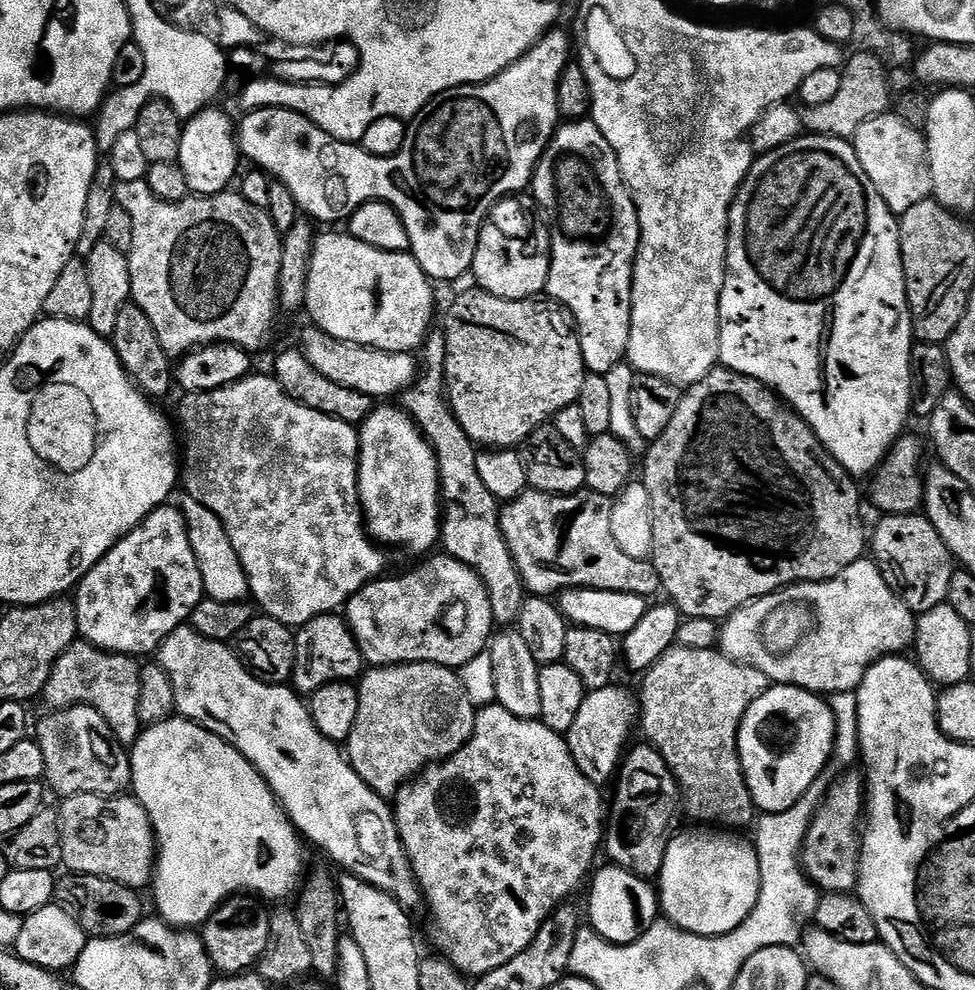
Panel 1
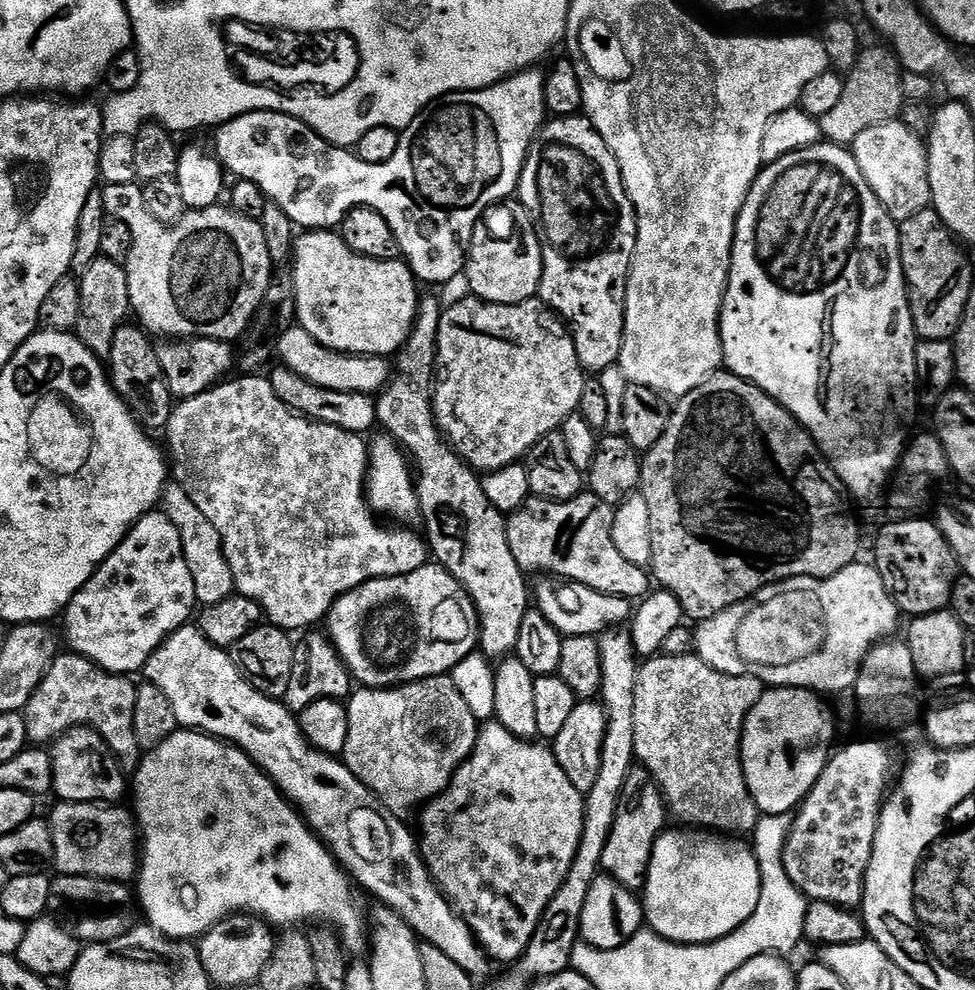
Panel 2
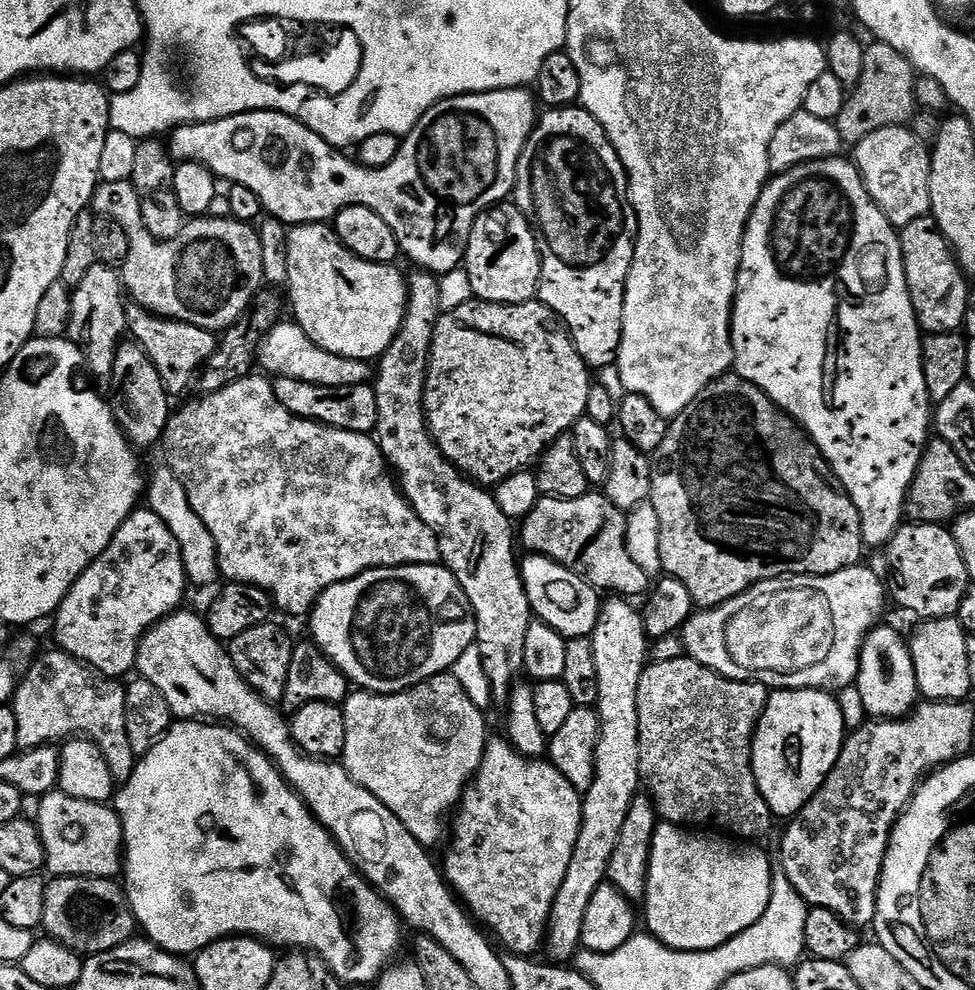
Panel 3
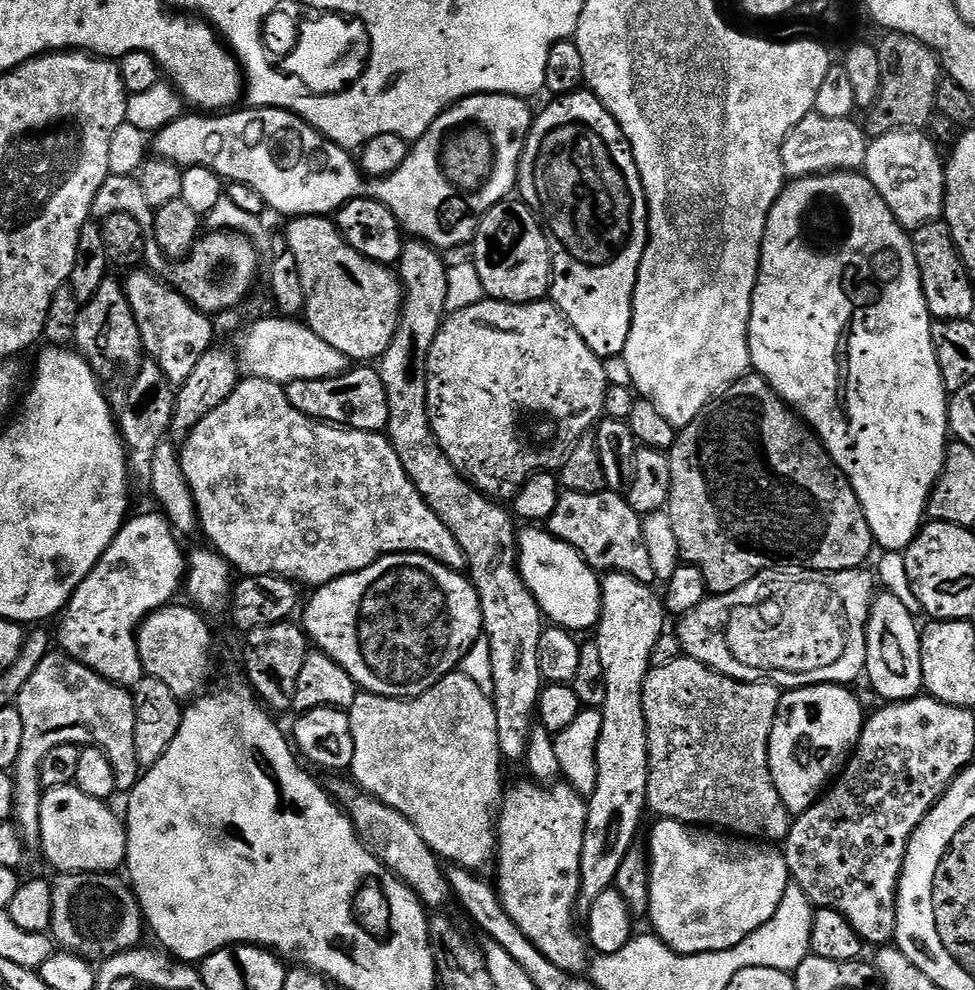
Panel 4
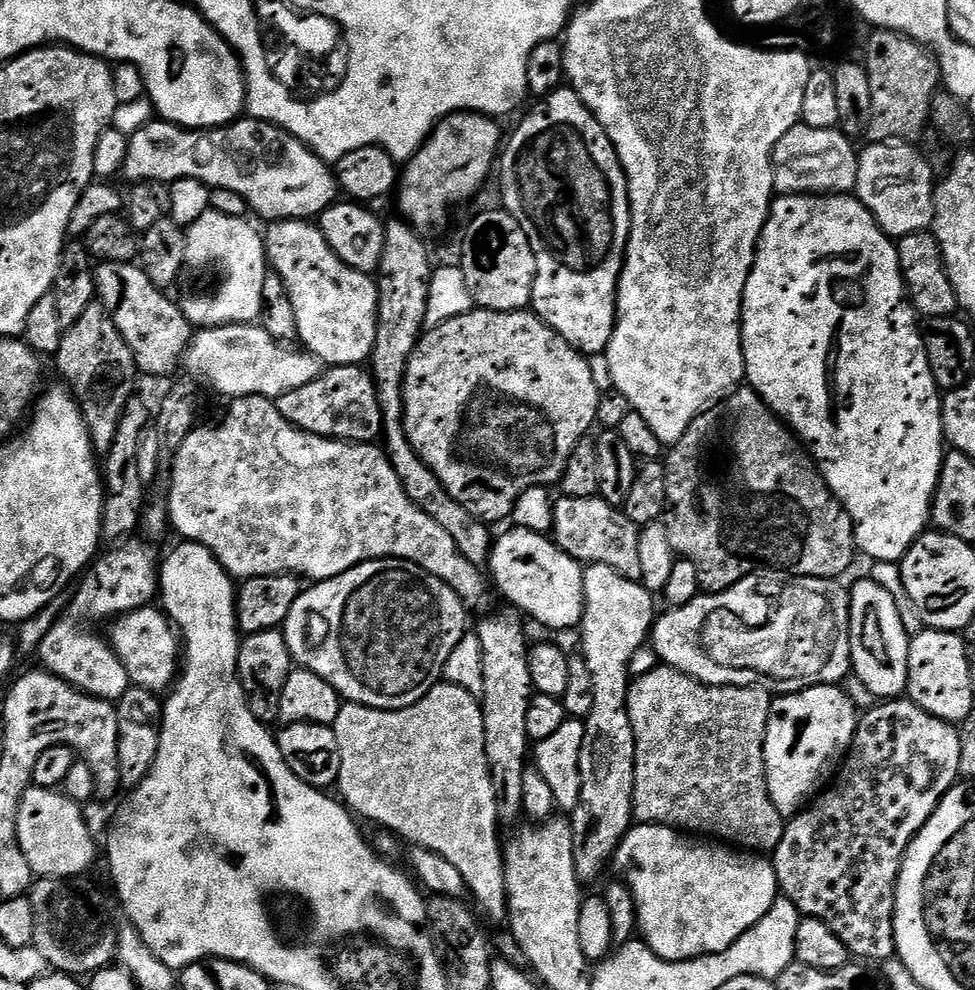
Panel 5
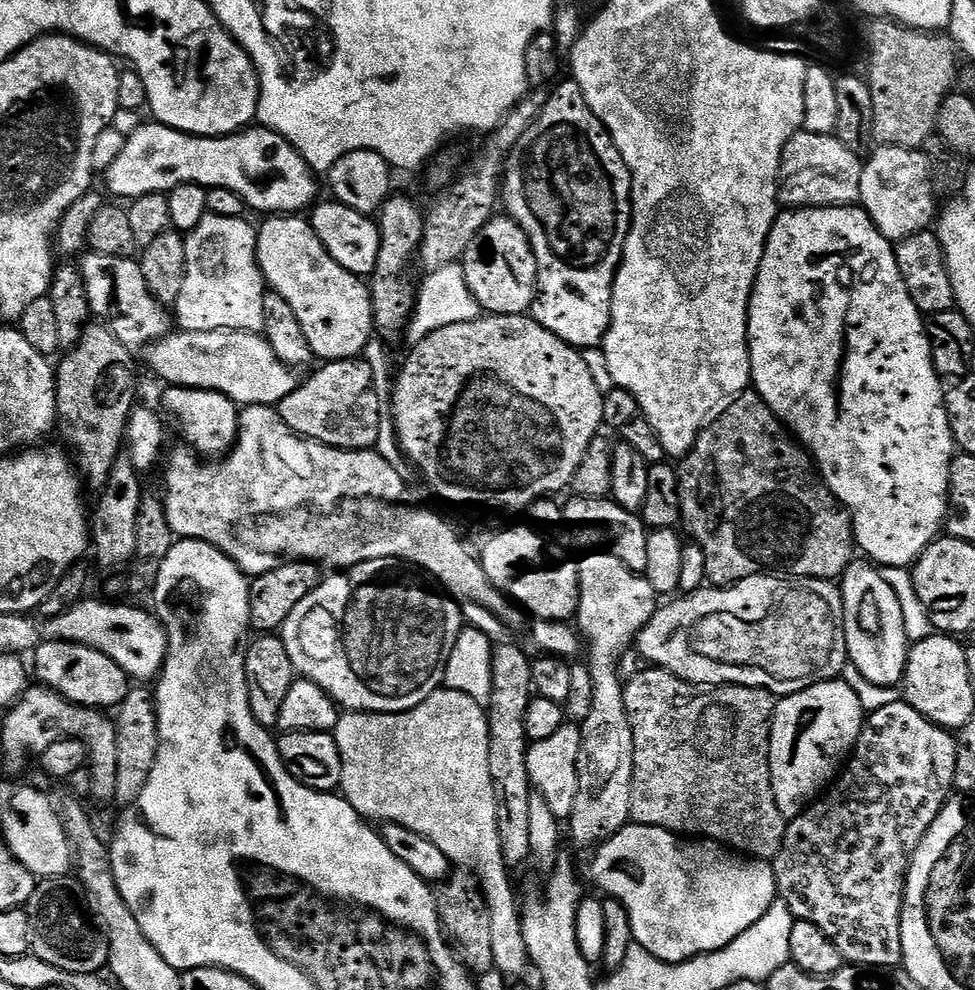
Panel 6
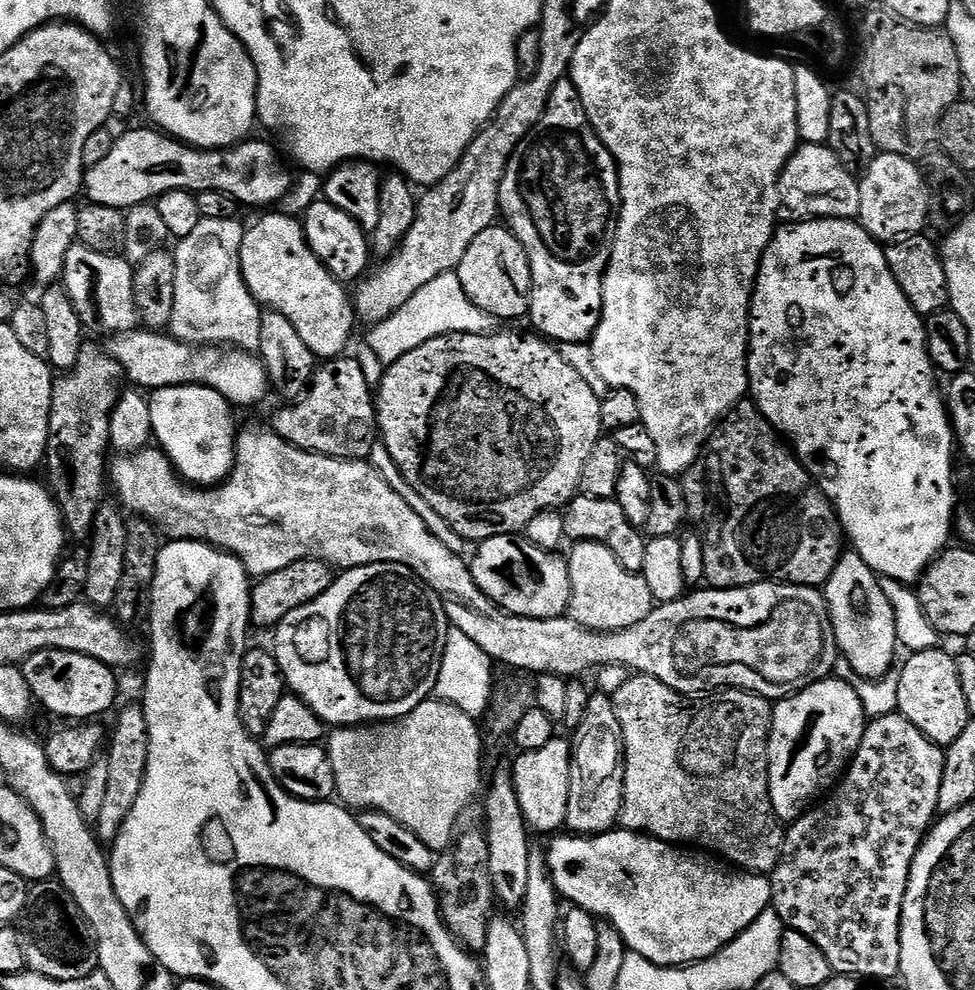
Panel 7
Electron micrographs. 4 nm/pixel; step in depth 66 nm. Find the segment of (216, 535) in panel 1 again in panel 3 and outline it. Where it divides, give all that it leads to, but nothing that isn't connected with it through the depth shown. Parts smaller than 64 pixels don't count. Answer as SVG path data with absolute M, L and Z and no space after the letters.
M171 469L165 471L165 476L150 476L146 488L146 502L149 502L149 511L162 518L172 536L179 542L179 552L182 554L184 574L189 585L197 584L204 588L221 575L220 557L216 554L216 543L210 530L202 522L200 515L190 506L184 483Z

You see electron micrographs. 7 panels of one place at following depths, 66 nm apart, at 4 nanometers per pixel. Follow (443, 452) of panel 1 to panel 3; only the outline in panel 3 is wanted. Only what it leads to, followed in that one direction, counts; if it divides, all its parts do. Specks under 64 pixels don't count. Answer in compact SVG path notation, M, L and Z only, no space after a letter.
M423 270L409 271L406 276L406 283L408 285L408 299L406 301L406 307L404 309L404 321L400 324L398 334L392 342L390 342L388 349L385 350L384 355L380 357L378 361L378 367L374 372L374 387L376 389L376 401L378 402L378 422L376 423L376 430L374 433L375 439L380 445L380 455L384 457L385 461L389 465L392 464L396 467L396 472L400 475L399 483L402 485L402 492L405 497L410 501L416 513L420 515L421 522L427 526L432 533L434 533L435 543L438 545L438 556L443 561L446 567L452 571L456 576L456 580L462 586L462 590L466 594L468 600L468 607L472 609L472 614L475 618L476 624L476 638L475 645L478 647L479 654L481 656L483 670L489 680L489 684L492 688L492 701L495 705L505 705L511 692L514 679L510 671L517 672L523 667L523 654L524 654L524 642L526 640L526 632L528 625L534 620L534 613L532 611L532 604L528 600L528 595L524 590L524 581L520 577L520 564L518 563L518 556L516 560L516 552L512 549L512 540L514 544L514 524L509 520L506 514L502 514L502 510L498 506L495 495L487 487L481 486L468 479L460 469L456 468L450 461L443 456L440 452L440 447L436 445L435 440L432 439L432 433L428 430L428 421L424 415L424 383L428 377L428 355L432 352L432 338L434 336L434 330L436 329L436 321L440 319L442 315L442 309L440 306L439 290L440 281L431 272L425 272Z

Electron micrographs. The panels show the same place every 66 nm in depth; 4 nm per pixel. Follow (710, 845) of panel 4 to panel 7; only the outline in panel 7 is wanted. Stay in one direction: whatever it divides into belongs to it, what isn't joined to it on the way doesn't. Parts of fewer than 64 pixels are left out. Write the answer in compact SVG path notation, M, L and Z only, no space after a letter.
M613 830L602 832L599 836L581 836L579 834L560 834L555 837L552 845L547 845L549 870L552 872L553 884L559 895L565 901L571 902L575 907L585 908L587 912L599 918L601 921L609 922L613 927L619 929L620 936L631 951L642 954L650 962L654 962L663 968L678 968L685 964L697 964L699 960L710 958L715 952L720 952L733 938L745 932L763 912L769 911L772 903L772 882L767 875L759 872L745 872L733 870L727 863L716 864L717 857L712 854L700 854L695 856L695 851L685 850L683 847L668 844L665 840L657 840L642 832L629 832L627 830Z

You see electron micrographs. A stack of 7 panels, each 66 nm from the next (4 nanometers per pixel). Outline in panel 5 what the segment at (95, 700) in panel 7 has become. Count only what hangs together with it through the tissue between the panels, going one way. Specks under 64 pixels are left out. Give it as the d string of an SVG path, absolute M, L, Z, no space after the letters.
M130 542L121 543L121 548L106 553L104 557L101 555L83 573L76 600L74 596L74 605L70 604L65 608L63 615L46 634L38 649L38 657L43 662L41 665L47 671L62 677L68 684L90 696L113 702L119 701L132 683L111 645L90 632L88 625L98 620L108 622L139 608L147 608L158 596L158 556L156 560L147 543L126 543Z

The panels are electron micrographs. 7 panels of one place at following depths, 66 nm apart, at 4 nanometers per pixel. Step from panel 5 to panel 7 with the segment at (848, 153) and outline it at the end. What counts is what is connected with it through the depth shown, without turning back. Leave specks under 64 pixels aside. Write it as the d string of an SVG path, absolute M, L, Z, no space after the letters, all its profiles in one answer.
M801 143L780 175L779 189L780 207L786 216L788 212L787 219L792 222L826 218L856 220L860 215L862 189L857 173L828 144Z

